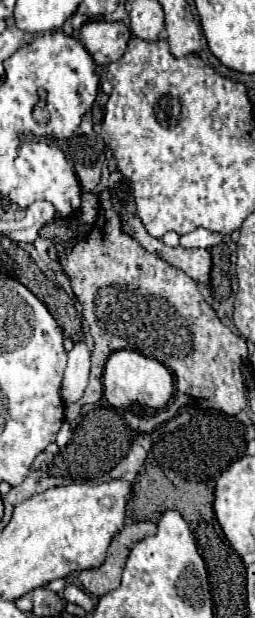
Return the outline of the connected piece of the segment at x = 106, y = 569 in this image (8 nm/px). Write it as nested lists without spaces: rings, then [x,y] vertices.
[[[153,521],[127,523],[125,529],[121,529],[115,535],[115,539],[107,551],[105,563],[97,569],[89,569],[89,571],[79,573],[79,581],[85,587],[85,591],[95,597],[101,597],[101,595],[117,589],[121,585],[121,573],[123,573],[123,567],[125,567],[125,561],[129,557],[131,547],[137,541],[151,537],[155,533],[157,533],[157,525]]]

